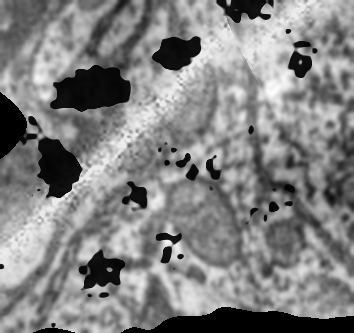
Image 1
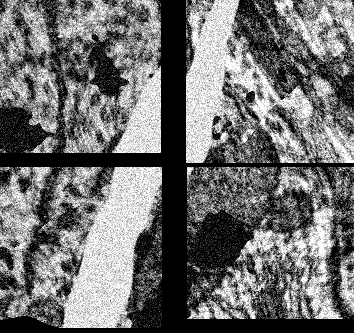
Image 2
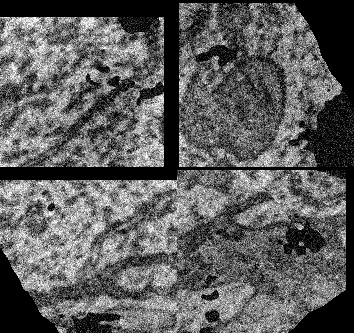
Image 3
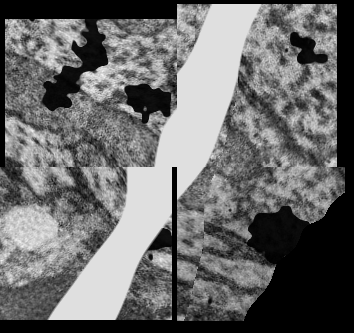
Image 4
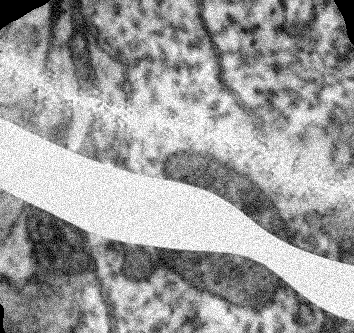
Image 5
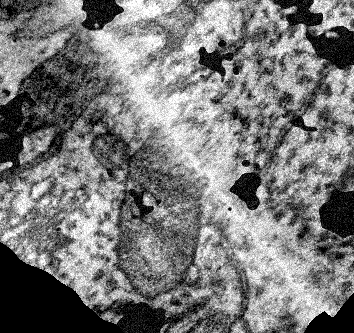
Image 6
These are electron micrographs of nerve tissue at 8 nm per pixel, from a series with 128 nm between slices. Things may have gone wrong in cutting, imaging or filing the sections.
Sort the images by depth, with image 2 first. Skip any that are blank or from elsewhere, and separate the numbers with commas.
2, 6, 5, 3, 1, 4

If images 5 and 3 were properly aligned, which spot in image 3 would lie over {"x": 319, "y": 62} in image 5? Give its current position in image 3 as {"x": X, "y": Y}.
{"x": 33, "y": 58}

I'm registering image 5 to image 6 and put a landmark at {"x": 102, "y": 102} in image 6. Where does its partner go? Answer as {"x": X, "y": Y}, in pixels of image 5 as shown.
{"x": 92, "y": 246}

